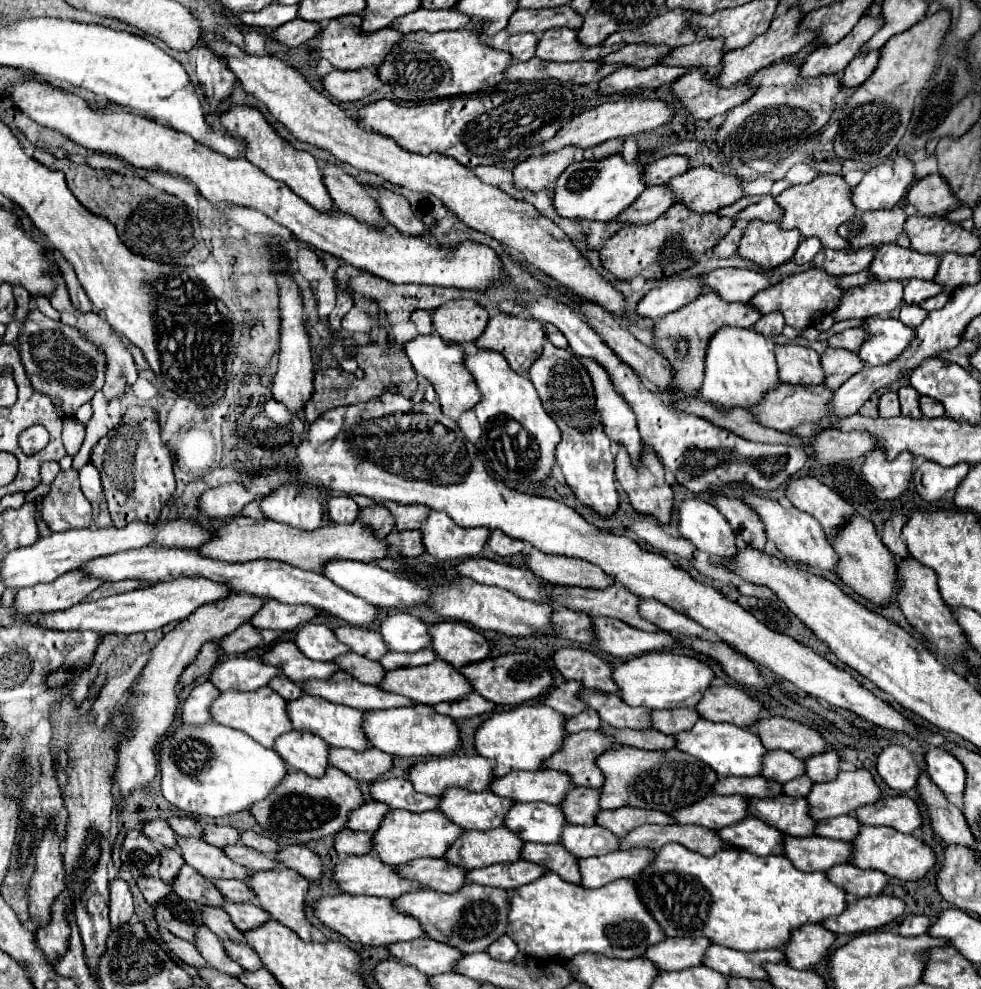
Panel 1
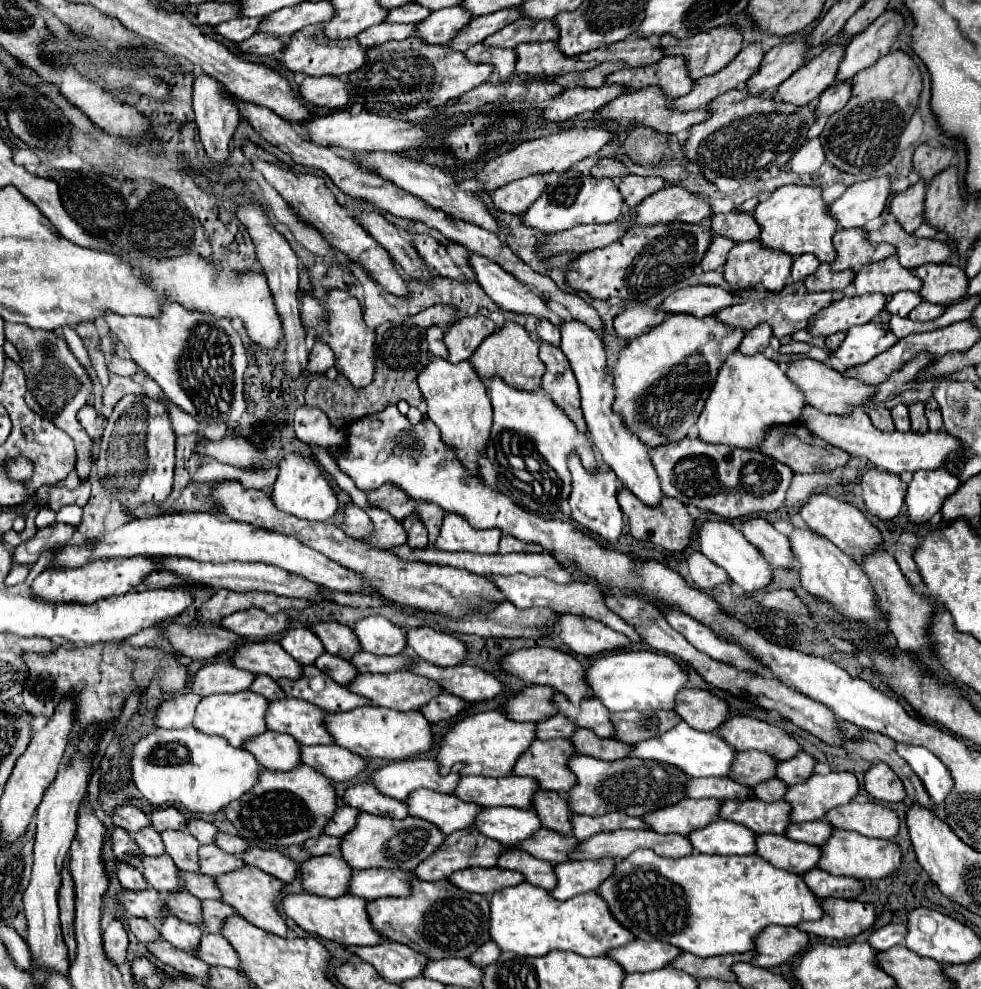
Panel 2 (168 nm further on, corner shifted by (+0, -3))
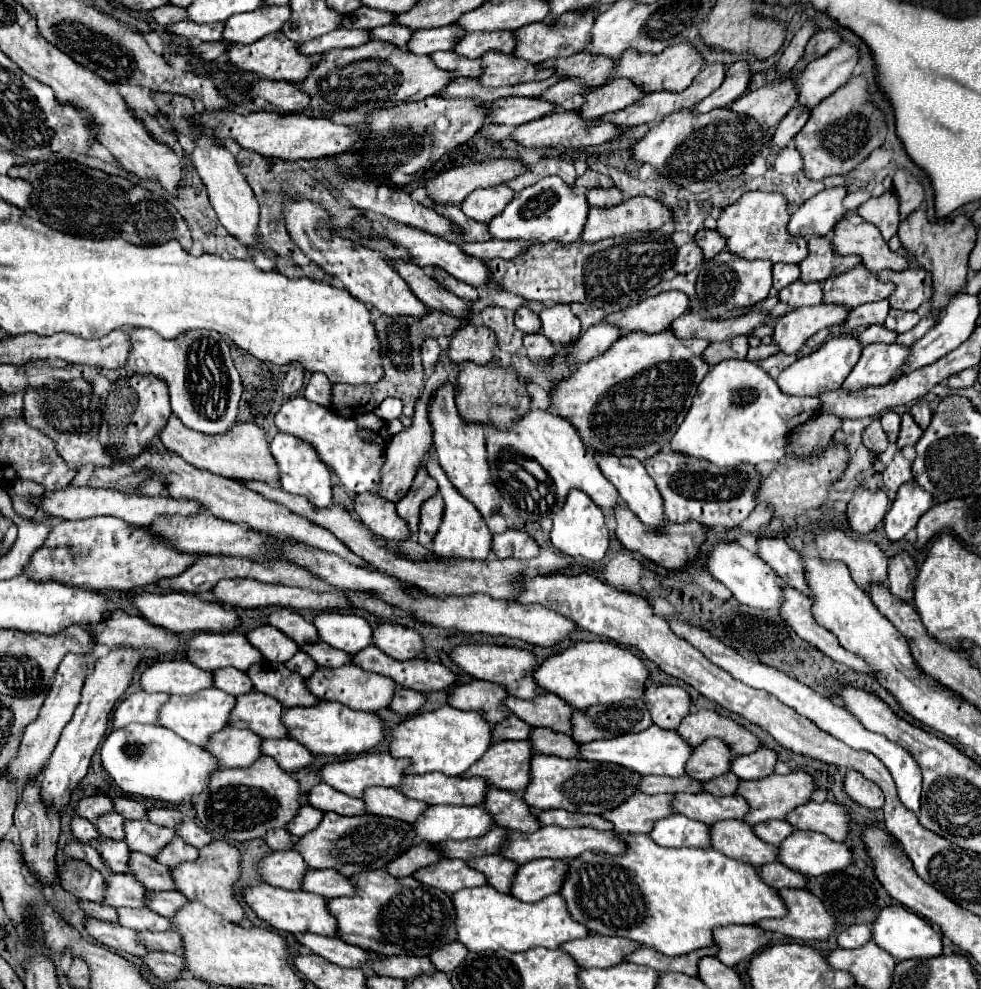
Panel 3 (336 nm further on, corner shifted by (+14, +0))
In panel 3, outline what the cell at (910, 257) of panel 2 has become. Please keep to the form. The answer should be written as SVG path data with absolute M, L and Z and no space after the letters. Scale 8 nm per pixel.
M838 221L838 225L834 227L832 245L838 255L858 255L862 259L860 263L872 273L882 269L902 271L908 265L906 257L890 251L880 231L866 221Z

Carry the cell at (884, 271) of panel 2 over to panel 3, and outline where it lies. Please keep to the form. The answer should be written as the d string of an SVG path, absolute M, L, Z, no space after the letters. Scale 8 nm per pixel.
M858 265L840 277L830 277L828 281L824 281L822 303L854 309L864 303L886 299L892 291L894 285L878 281L868 269Z

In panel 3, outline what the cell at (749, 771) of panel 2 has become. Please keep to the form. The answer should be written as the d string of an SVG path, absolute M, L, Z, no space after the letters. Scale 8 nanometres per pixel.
M710 737L710 741L704 741L702 745L694 747L694 753L690 755L690 761L686 765L686 775L698 781L708 781L722 773L728 773L732 757L734 753L728 749L726 743L716 737Z

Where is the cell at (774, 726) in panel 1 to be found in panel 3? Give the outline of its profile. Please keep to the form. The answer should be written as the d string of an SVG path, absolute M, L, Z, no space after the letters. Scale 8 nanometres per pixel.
M710 709L688 713L676 731L692 747L700 745L708 737L722 739L736 755L746 755L760 747L758 739L750 731L740 727L736 721L722 717Z

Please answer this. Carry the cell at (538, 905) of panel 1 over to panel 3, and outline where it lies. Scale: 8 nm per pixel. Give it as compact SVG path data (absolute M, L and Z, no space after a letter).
M482 885L456 891L452 895L452 901L458 921L458 941L474 953L488 949L506 949L514 953L534 947L558 949L566 941L588 935L588 929L584 925L570 919L570 913L560 893L554 893L536 903L522 903L516 897L510 897L510 893L498 893L490 885Z

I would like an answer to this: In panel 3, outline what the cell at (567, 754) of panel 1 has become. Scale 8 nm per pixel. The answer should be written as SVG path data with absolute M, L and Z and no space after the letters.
M496 741L462 777L482 777L490 787L522 793L530 781L530 741Z

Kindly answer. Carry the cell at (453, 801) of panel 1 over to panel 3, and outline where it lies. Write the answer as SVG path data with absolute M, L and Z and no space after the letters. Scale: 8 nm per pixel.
M386 787L366 789L362 801L366 805L366 813L392 817L406 823L414 823L418 815L422 815L422 811L426 809L426 803L412 801L406 795L398 793L396 789L386 789Z

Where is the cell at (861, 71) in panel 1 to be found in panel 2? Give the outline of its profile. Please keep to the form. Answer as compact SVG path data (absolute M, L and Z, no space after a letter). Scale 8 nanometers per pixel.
M852 82L834 84L826 92L822 92L820 102L816 106L816 116L834 114L846 106L846 100L852 96Z

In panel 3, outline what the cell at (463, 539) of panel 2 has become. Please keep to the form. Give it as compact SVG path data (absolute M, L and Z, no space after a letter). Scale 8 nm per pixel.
M428 451L424 457L428 457L430 475L436 477L436 481L440 485L440 493L442 493L444 505L446 505L440 531L436 533L436 537L432 541L434 553L444 557L444 559L486 559L490 555L490 549L492 549L492 533L486 527L486 521L480 517L478 509L452 487L452 483L446 477L446 473L436 463L436 455L432 451Z

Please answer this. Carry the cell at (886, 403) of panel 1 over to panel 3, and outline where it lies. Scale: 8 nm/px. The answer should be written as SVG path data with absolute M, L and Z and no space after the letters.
M886 411L886 413L880 417L880 421L882 421L882 427L884 427L886 435L888 435L888 441L890 441L890 443L896 443L898 431L900 431L900 415L894 413L894 411Z

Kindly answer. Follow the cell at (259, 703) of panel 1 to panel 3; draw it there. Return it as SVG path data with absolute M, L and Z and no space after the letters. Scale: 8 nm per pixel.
M208 687L202 689L194 695L186 695L186 697L170 697L166 701L166 705L162 705L160 715L158 715L158 725L166 727L170 731L174 731L176 735L180 735L186 741L192 741L192 745L206 745L208 737L220 729L224 729L228 725L228 715L234 707L236 699L228 693L222 693L216 687Z

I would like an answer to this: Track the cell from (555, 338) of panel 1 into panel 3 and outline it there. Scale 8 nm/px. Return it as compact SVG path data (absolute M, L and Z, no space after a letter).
M520 307L516 311L516 317L514 317L514 323L516 327L522 331L522 333L538 333L540 331L540 321L538 321L538 315L532 313L528 307Z

